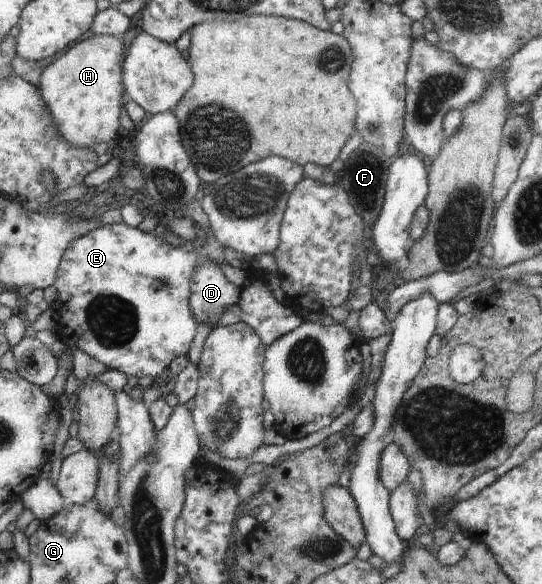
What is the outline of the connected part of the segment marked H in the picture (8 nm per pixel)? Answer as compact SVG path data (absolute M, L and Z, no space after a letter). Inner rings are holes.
M93 35L78 41L74 47L67 49L66 53L58 57L54 63L43 69L39 81L39 90L42 99L50 110L51 117L55 119L59 132L69 144L76 147L93 148L96 143L107 143L119 133L120 111L122 111L122 95L124 84L122 81L124 44L123 39L114 36Z

